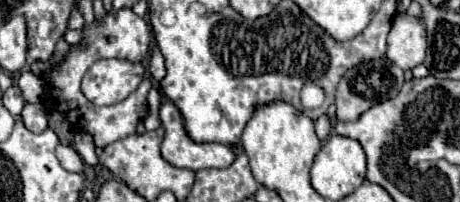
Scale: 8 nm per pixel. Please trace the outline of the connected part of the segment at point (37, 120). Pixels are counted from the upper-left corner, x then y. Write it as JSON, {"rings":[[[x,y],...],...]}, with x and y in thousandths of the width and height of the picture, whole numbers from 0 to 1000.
{"rings":[[[57,510],[52,550],[48,550],[48,589],[52,589],[52,619],[70,658],[91,658],[104,629],[104,550],[91,510],[83,510],[83,520]]]}

